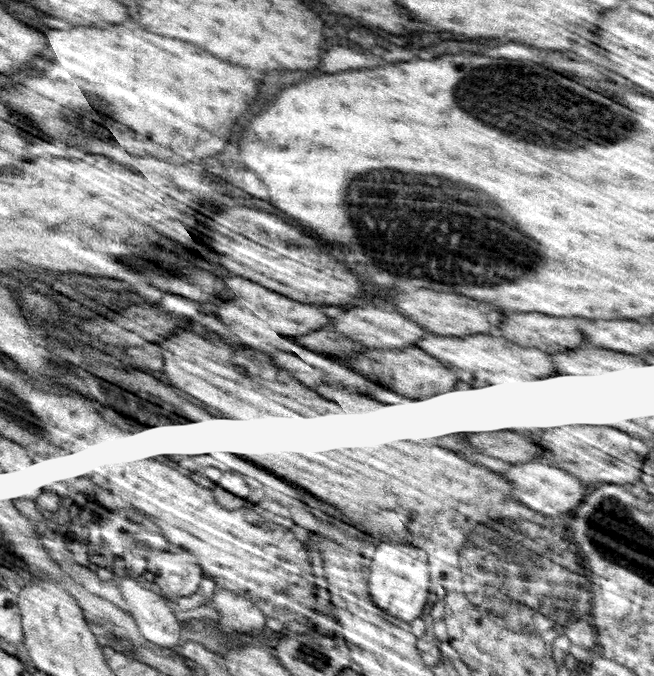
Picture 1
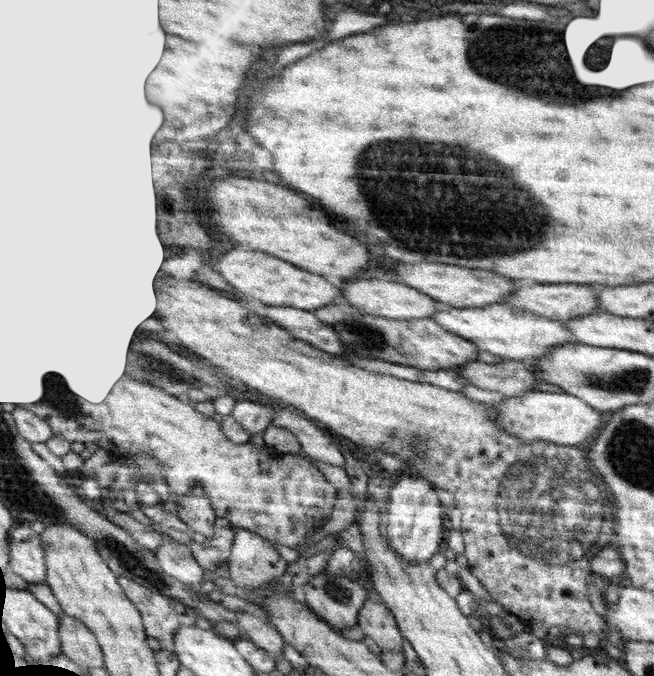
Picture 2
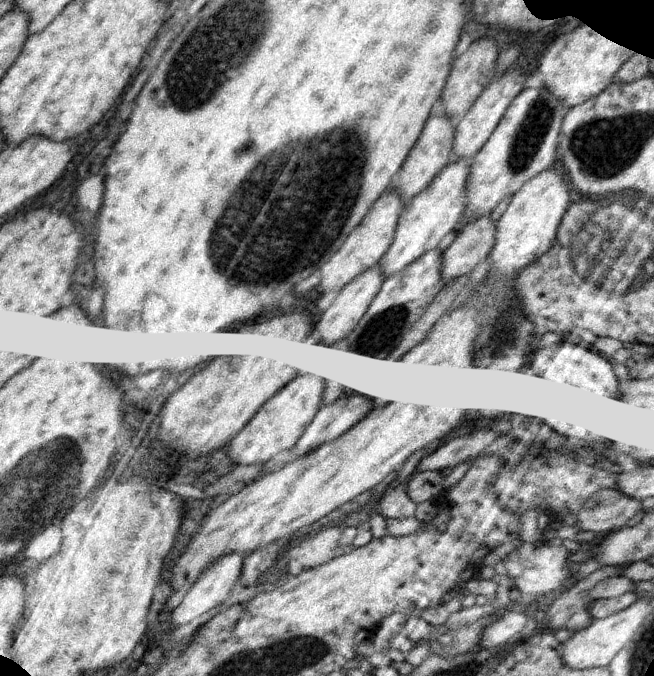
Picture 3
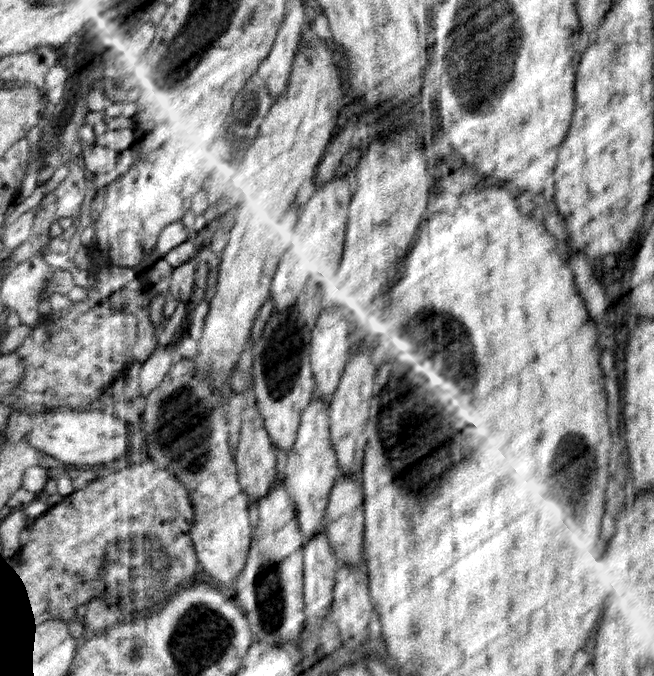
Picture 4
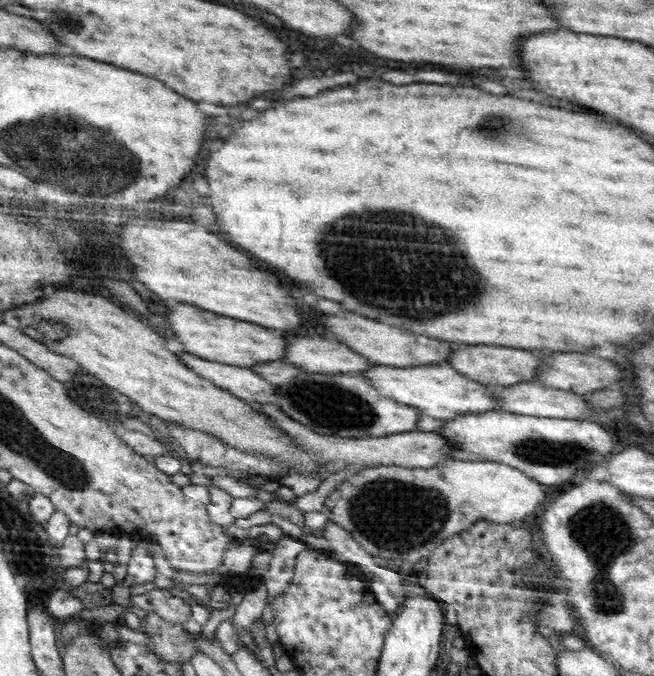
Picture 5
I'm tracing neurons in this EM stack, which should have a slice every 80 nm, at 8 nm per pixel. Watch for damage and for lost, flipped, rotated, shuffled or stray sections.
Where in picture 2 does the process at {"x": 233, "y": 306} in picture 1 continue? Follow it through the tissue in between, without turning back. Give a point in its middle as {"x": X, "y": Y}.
{"x": 275, "y": 282}

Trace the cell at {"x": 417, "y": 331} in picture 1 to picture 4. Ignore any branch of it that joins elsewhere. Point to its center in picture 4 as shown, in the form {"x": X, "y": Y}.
{"x": 329, "y": 343}

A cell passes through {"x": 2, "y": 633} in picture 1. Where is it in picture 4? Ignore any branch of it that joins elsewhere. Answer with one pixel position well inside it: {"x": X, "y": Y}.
{"x": 33, "y": 67}

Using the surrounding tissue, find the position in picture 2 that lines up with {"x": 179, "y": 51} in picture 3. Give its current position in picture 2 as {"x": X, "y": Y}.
{"x": 520, "y": 29}

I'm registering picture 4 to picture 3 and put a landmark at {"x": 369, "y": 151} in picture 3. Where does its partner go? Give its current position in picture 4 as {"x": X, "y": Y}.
{"x": 396, "y": 511}

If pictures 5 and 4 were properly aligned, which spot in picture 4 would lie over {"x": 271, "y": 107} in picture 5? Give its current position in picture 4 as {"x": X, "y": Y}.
{"x": 559, "y": 233}

